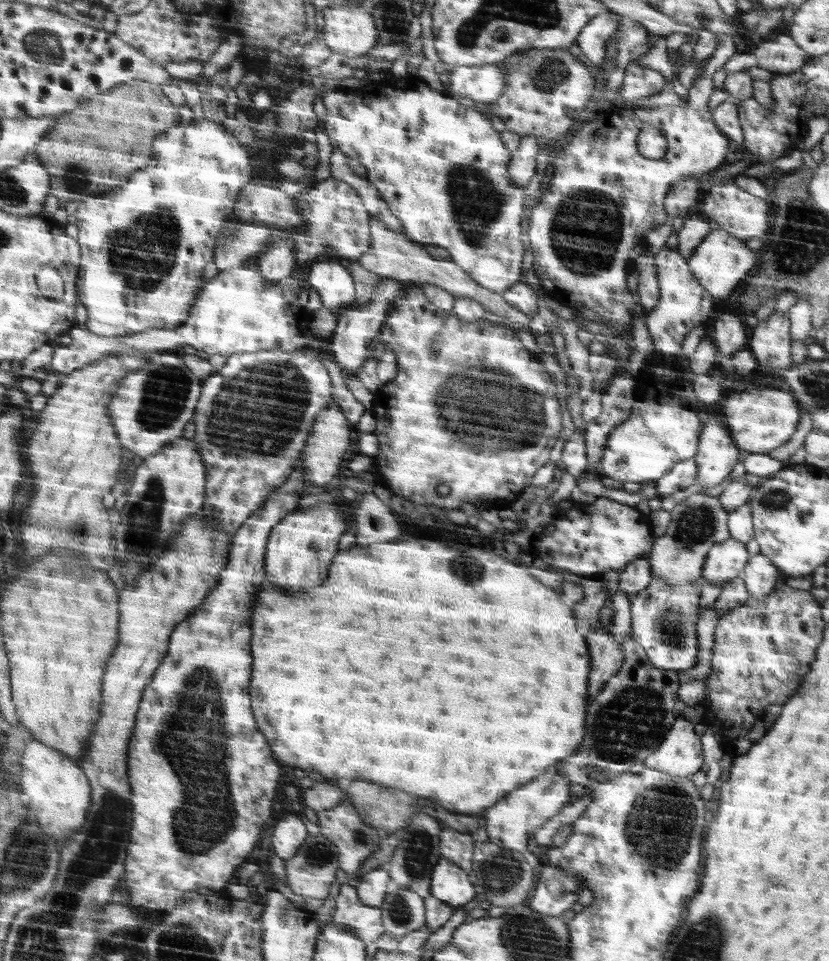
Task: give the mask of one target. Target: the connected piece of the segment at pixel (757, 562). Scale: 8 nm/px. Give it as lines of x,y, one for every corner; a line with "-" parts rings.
761,552
749,557
749,564
742,572
750,599
764,601
777,584
779,568

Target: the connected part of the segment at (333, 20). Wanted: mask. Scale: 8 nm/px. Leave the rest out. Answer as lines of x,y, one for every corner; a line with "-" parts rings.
333,5
323,13
325,29
322,41
330,47
332,52
338,52
348,58
358,58
368,54
378,45
379,30
370,9

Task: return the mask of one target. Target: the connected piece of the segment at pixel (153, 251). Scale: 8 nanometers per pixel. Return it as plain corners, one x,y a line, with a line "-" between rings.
205,116
200,118
200,120
196,122
184,122
180,127
172,128
169,132
162,134
159,136
158,140
156,140
154,144
154,161
155,163
151,164
146,170
144,170
144,174
142,172
138,172
138,176
134,176
132,180
130,180
130,184
126,184
124,188
115,188
114,192
108,192
106,196
94,196
94,198
88,198
88,200
83,200
80,202
80,207
77,210
76,217
78,218
78,222
76,223
79,227
79,236
82,238
78,238
78,240
82,240
82,250
84,250
84,260
82,260
82,286
79,285
79,300
82,300
86,306
90,306
88,308
89,312
89,321
86,324
86,327
91,332
99,334
100,336
107,337
115,337
115,336
128,336
128,334
136,334
136,332
144,332
144,330
150,330
150,328
174,328
174,326
180,326
180,324
184,324
188,318
190,318
190,310
193,310
194,305
198,302
198,297
200,293
203,291
203,288
207,285
205,284
203,287
200,287
200,284
204,282
204,272
206,272
206,266
208,266
208,262
214,261
217,242
219,234
221,234
222,222
224,222
224,218
233,212
234,208
234,200
236,200
236,196
238,196
238,192
240,192
240,188
244,186
244,184
250,183
250,176
252,176
252,164
250,158
248,158
248,152
246,152
246,148
242,148
240,144
238,144
238,140
232,136
232,134
228,134
226,132
226,128
222,123
218,120
208,120

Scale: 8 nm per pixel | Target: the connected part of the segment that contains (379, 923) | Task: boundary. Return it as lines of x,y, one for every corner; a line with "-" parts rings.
343,884
335,901
336,910
331,922
335,922
335,924
351,930
362,942
368,944
374,944
376,939
385,936
384,913
382,909
361,902
356,888
348,884

